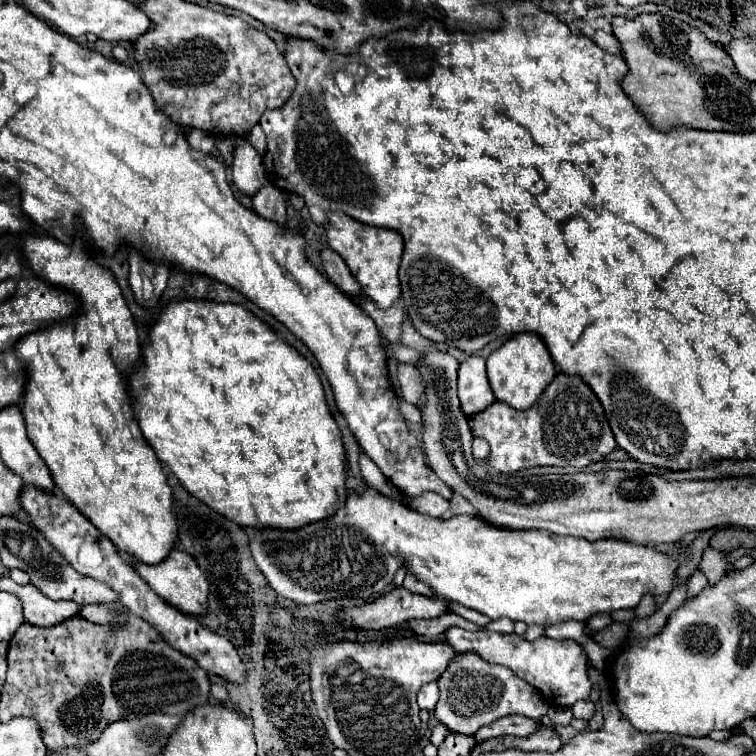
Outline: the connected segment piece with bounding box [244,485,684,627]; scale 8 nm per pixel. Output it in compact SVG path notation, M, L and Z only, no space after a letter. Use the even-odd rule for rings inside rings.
M370 485L364 487L362 493L358 491L348 491L346 497L346 505L344 509L338 509L332 517L316 521L316 523L308 523L300 529L256 529L256 527L244 527L244 533L248 535L248 545L252 551L252 557L258 565L258 569L264 573L264 577L268 579L268 583L272 585L272 589L286 597L292 599L300 605L312 605L318 601L326 601L326 599L342 599L342 597L360 597L364 601L372 601L380 595L384 595L384 589L392 583L394 573L400 567L406 567L408 573L412 573L418 581L426 583L436 597L442 597L446 601L454 601L460 603L468 609L474 609L478 613L488 615L490 619L500 619L500 617L508 617L512 621L524 621L526 625L536 623L536 625L544 625L550 627L554 623L560 621L568 621L568 619L576 619L576 621L588 621L590 615L594 613L610 613L616 609L626 609L626 607L636 607L640 597L644 593L654 593L654 595L662 595L672 591L672 581L676 575L676 569L680 567L680 563L684 561L684 557L680 561L670 561L664 553L652 549L652 547L644 547L644 545L634 545L634 543L626 543L626 541L618 541L618 539L602 539L602 541L586 541L580 537L564 537L564 535L552 535L550 531L500 531L500 527L488 527L488 523L484 523L482 519L478 519L478 515L456 515L452 519L436 519L424 513L418 513L414 509L410 509L406 503L396 501L392 497L382 495L380 491L372 489Z

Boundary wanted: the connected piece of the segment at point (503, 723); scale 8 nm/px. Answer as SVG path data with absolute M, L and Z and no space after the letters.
M508 715L504 719L498 719L486 727L482 727L474 739L478 743L486 741L486 739L492 739L492 737L502 737L502 735L514 735L514 737L528 737L528 735L534 735L538 729L542 727L540 721L534 721L534 719L524 719L522 715Z

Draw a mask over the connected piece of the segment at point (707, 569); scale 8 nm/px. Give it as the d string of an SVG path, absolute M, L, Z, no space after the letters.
M708 547L704 551L704 557L702 557L702 563L700 563L700 571L706 573L708 577L708 583L714 583L720 579L720 575L728 569L728 563L726 563L726 553L720 553L720 551L714 551L712 547Z

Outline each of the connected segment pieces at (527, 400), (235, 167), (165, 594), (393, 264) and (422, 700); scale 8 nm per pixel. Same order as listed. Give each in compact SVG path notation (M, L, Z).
M518 333L512 339L508 339L502 347L490 353L490 357L486 359L486 373L496 399L508 403L514 409L524 411L534 405L534 401L552 381L552 377L556 375L556 363L552 361L540 335Z
M244 141L240 147L236 147L234 151L234 163L232 163L232 183L234 187L252 197L256 195L256 191L260 187L264 187L266 175L264 175L264 167L262 167L262 159L260 155L252 149L252 145L248 141Z
M172 549L168 553L168 557L164 561L160 561L158 565L146 565L146 563L140 563L140 561L134 561L134 569L152 587L152 591L156 591L156 595L160 595L168 605L180 609L184 615L202 615L202 613L206 613L208 581L202 575L202 571L198 569L192 555L188 555L180 549Z
M328 213L328 229L326 229L328 245L340 253L340 257L346 261L350 273L360 283L362 291L376 301L380 309L392 307L396 299L400 299L400 281L398 281L398 267L400 257L404 251L404 241L398 231L392 229L380 229L372 225L364 225L344 213Z
M434 681L422 685L422 689L418 693L418 707L426 709L426 711L432 711L436 701L438 701L438 685Z

